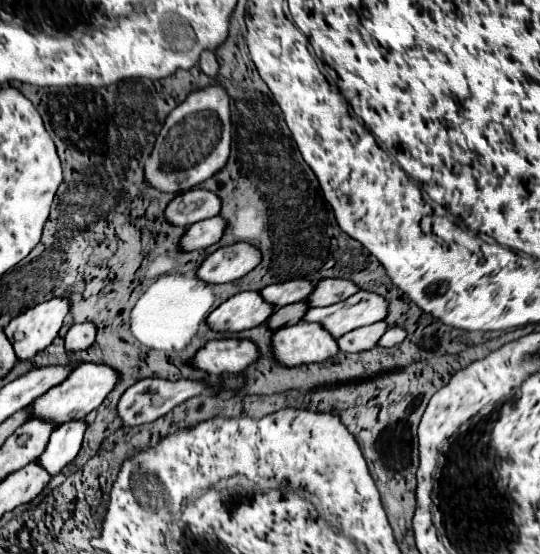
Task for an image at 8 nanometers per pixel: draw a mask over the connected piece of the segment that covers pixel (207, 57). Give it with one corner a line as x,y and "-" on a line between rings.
202,52
198,66
200,66
200,70
202,70
206,76
210,76
210,78
214,78
214,76
218,74
218,62
216,62
214,52

